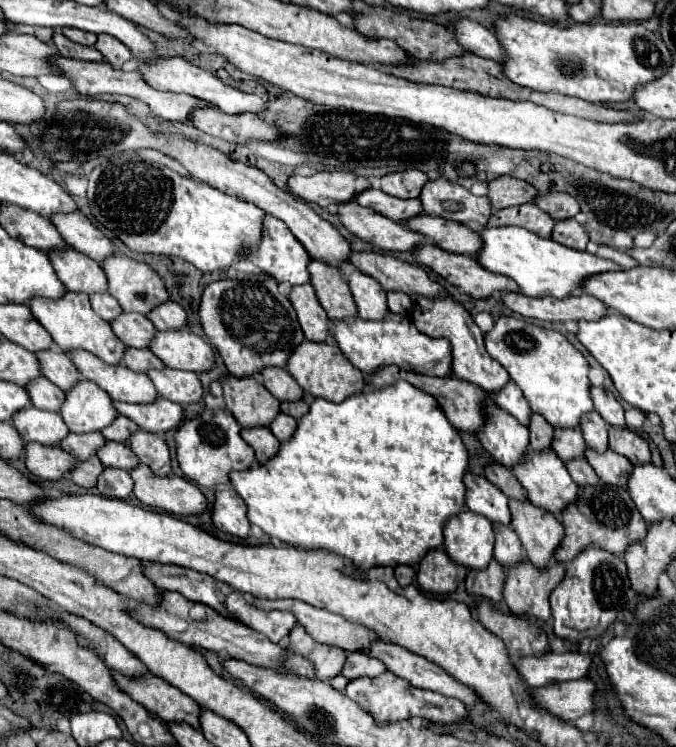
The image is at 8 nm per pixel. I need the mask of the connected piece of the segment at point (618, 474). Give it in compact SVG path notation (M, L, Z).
M588 449L586 461L594 467L596 475L604 483L626 487L626 479L630 477L630 467L632 467L632 463L626 457L610 451L610 449L606 453L594 453L592 449Z

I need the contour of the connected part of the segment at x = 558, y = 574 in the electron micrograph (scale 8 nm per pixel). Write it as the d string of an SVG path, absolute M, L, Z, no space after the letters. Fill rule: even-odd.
M528 559L512 567L504 585L504 601L514 615L532 615L540 621L550 619L550 593L564 579L564 565L552 563L550 569L536 569Z

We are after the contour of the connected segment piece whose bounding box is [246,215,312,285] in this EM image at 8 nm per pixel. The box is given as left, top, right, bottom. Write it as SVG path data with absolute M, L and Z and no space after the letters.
M272 215L264 219L262 243L254 251L246 251L246 257L276 281L288 281L292 285L310 283L310 255L304 251L302 243L294 239L286 223Z

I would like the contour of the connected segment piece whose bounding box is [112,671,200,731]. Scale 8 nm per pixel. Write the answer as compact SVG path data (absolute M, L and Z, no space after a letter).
M114 673L116 683L134 697L140 705L144 705L150 713L158 715L166 723L188 723L190 727L200 731L198 719L200 719L200 705L190 699L186 693L170 685L168 681L148 673L144 679L126 679L118 673Z

